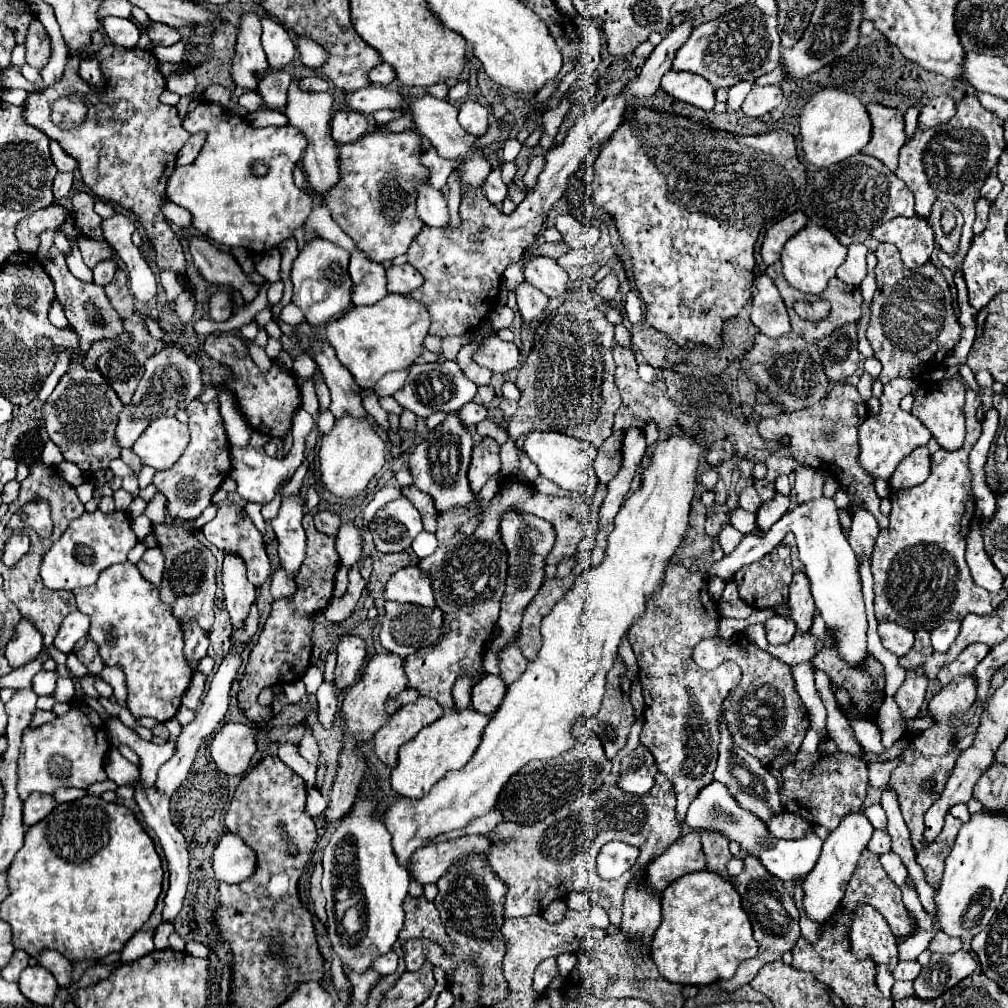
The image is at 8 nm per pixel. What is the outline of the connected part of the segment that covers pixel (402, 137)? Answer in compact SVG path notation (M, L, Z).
M384 130L366 132L358 142L340 148L340 182L326 194L326 206L338 226L354 240L354 244L374 262L394 260L406 254L410 242L418 236L424 222L414 210L414 178L428 178L428 168L420 164L420 136L412 130L390 134Z

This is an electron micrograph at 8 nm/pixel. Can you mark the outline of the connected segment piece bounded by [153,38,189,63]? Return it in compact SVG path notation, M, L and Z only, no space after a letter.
M186 38L169 47L158 46L153 53L160 62L180 63L188 42L189 38Z

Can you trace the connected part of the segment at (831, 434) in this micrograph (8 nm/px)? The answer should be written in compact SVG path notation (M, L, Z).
M836 384L822 402L816 402L808 408L784 412L774 418L764 418L758 422L758 432L766 440L780 440L782 436L790 436L790 450L796 462L806 462L810 466L820 466L828 472L834 472L842 490L854 502L866 502L866 508L874 514L880 528L888 526L888 518L880 514L880 498L874 492L874 480L868 474L858 470L858 428L868 418L868 410L858 394L858 390L850 384Z

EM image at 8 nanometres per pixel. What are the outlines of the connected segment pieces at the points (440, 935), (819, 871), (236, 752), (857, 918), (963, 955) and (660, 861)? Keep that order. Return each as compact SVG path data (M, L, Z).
M406 896L404 898L404 926L398 934L398 940L396 944L392 946L392 950L400 956L398 960L398 970L402 972L404 970L404 960L402 960L402 944L404 940L410 940L410 938L430 938L430 940L436 940L436 942L450 942L446 938L446 932L444 932L444 926L438 918L438 910L434 910L434 904L432 902L426 902L424 896L420 898L412 898L412 896Z
M854 812L848 814L840 826L836 830L832 830L832 834L824 840L822 846L822 854L818 858L818 866L814 866L814 870L806 876L806 880L802 882L802 890L804 890L804 902L802 908L806 912L806 916L812 922L824 924L832 918L832 914L838 910L838 904L844 898L844 890L846 890L846 882L850 880L850 874L854 872L854 866L862 854L862 850L866 848L870 836L872 836L874 828L868 822L868 818L862 812Z
M226 722L220 732L214 734L210 744L210 756L218 770L236 776L244 774L256 752L256 734L246 724Z
M858 904L848 926L848 936L852 954L858 960L870 958L874 962L888 964L890 970L894 970L898 962L896 938L878 910L874 910L872 906Z
M958 950L954 954L932 954L930 962L922 966L914 980L914 996L920 1000L934 1000L948 988L970 976L978 968L970 952Z
M684 834L662 856L654 858L648 864L646 886L652 892L660 894L682 874L704 868L706 868L706 856L702 854L698 834Z

